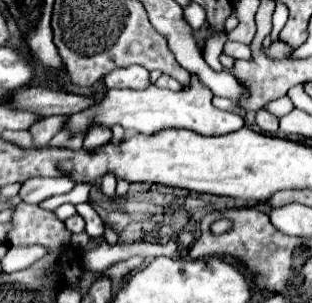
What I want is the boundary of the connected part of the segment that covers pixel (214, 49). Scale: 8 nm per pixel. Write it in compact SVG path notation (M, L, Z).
M221 31L221 33L213 35L211 39L207 39L207 43L205 43L205 47L203 47L203 57L205 57L207 65L211 65L211 69L215 69L215 71L221 71L221 69L223 69L221 63L219 63L219 55L221 55L221 51L223 51L225 41L227 41L227 39L225 39L225 31Z

